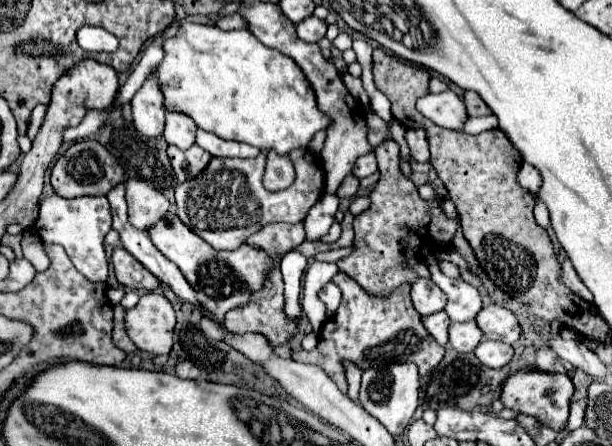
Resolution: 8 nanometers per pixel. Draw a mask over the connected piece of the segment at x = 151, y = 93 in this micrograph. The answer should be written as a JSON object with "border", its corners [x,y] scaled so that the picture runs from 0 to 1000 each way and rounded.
{"border":[[[245,166],[235,184],[235,193],[219,211],[216,220],[216,260],[219,260],[219,287],[229,296],[229,305],[248,314],[261,309],[268,300],[271,278],[271,251],[265,242],[265,211],[258,206],[255,175]]]}

